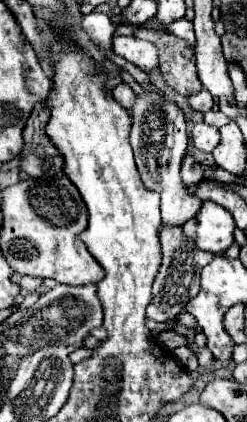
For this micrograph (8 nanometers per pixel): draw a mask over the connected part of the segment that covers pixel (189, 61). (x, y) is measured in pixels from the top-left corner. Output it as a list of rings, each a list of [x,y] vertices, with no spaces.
[[[138,26],[134,30],[136,38],[150,40],[160,50],[160,72],[168,86],[172,86],[182,96],[192,96],[202,90],[202,82],[196,72],[194,50],[186,40],[180,40],[168,32],[148,30]]]

